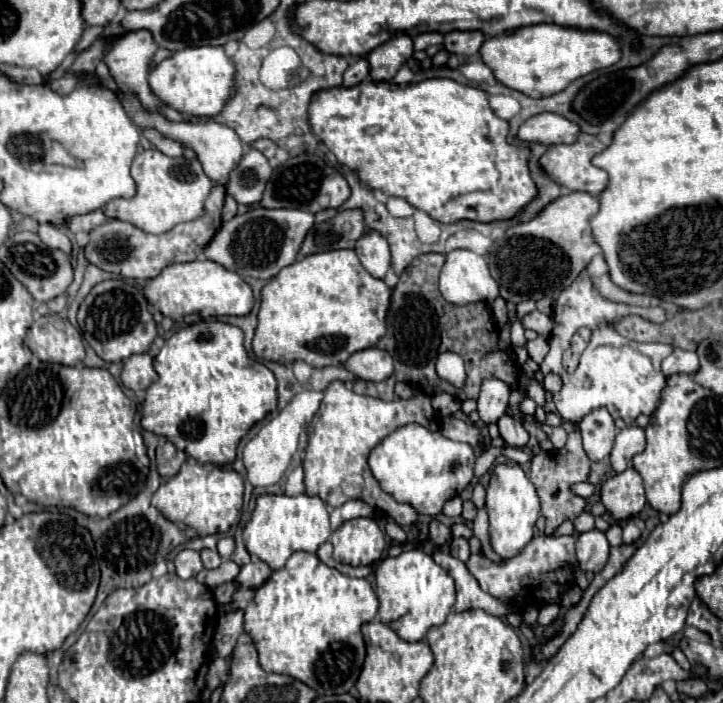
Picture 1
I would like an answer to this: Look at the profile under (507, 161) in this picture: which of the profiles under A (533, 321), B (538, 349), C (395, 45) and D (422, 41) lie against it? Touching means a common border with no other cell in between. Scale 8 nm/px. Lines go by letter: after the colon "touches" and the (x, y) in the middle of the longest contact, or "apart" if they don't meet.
A: apart
B: apart
C: touches (379, 81)
D: apart

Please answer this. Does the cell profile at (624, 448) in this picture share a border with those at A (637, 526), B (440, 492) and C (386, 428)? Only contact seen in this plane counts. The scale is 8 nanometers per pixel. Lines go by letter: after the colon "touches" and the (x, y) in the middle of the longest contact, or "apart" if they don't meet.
A: apart
B: apart
C: apart

